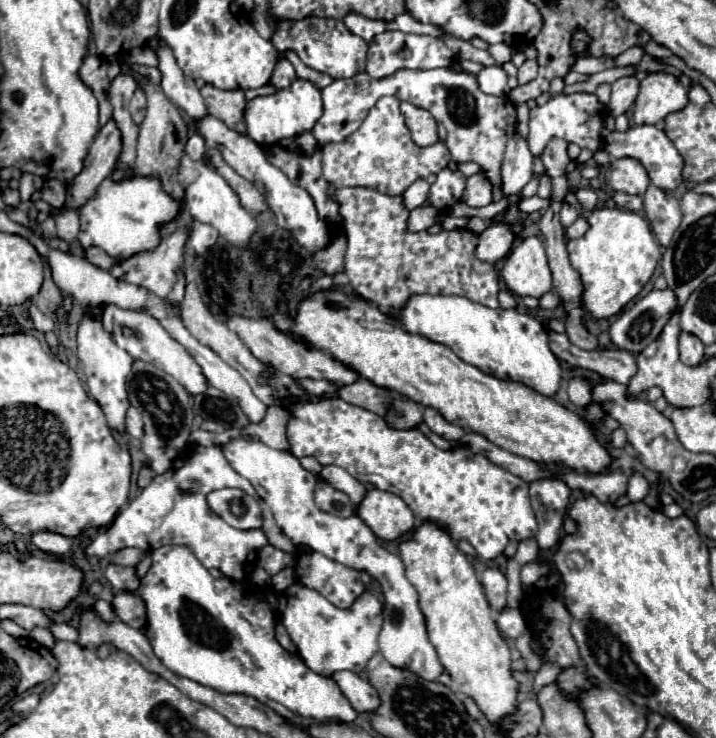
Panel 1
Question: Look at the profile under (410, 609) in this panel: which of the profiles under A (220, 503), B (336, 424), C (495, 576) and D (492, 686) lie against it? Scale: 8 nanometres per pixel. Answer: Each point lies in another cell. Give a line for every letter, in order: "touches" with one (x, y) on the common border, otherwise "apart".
A: touches (254, 498)
B: touches (293, 454)
C: apart
D: touches (421, 612)

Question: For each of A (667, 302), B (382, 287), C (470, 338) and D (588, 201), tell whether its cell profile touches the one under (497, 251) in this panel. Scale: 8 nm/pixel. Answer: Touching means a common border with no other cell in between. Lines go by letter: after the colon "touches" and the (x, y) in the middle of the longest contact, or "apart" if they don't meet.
A: apart
B: touches (479, 258)
C: apart
D: apart

